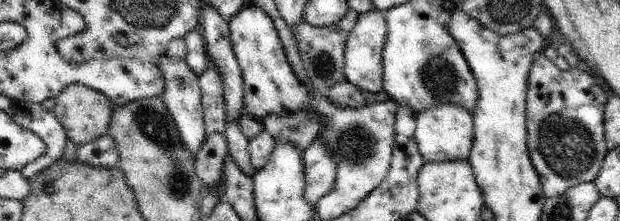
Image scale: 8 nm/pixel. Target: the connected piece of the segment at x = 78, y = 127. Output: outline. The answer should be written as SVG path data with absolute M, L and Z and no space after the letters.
M73 83L64 88L54 101L56 102L53 110L55 118L63 127L66 137L77 146L83 146L107 134L115 106L102 92L81 83Z

